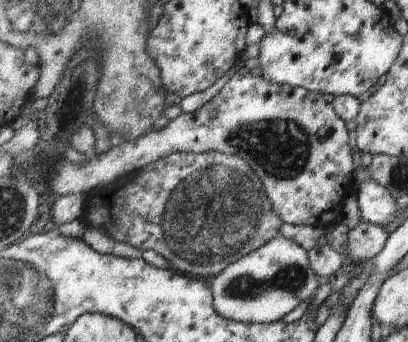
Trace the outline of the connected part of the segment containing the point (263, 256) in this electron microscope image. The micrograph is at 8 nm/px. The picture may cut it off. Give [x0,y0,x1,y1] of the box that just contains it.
[209,234,319,324]

